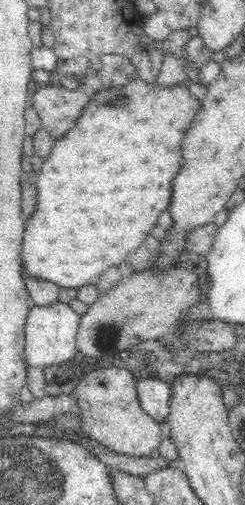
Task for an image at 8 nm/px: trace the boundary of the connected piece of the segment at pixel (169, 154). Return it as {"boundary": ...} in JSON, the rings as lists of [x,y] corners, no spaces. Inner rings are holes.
{"boundary":[[[134,70],[134,76],[126,78],[122,84],[112,84],[102,86],[94,90],[94,94],[88,94],[88,102],[84,104],[82,112],[76,118],[76,124],[59,139],[55,140],[52,152],[43,161],[43,166],[39,170],[38,186],[38,204],[37,211],[31,219],[25,221],[25,237],[22,245],[23,266],[27,274],[33,274],[46,280],[51,280],[61,287],[78,287],[84,285],[96,285],[101,274],[104,274],[111,266],[121,266],[128,252],[136,250],[147,236],[152,236],[152,230],[158,226],[158,218],[164,210],[169,210],[174,194],[174,180],[184,166],[184,153],[182,150],[182,141],[186,136],[190,125],[193,123],[196,113],[201,110],[203,101],[196,98],[190,92],[190,82],[176,82],[170,86],[164,86],[164,82],[146,80],[139,76]]]}

